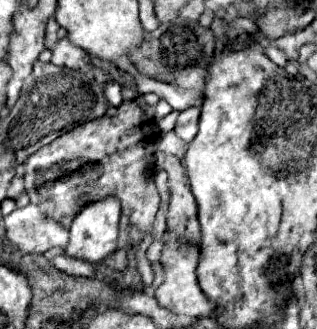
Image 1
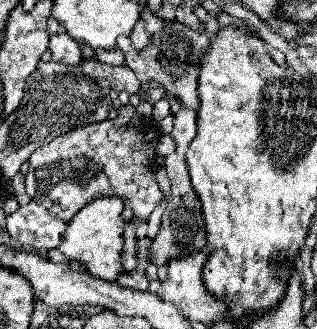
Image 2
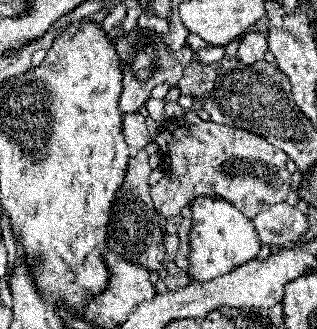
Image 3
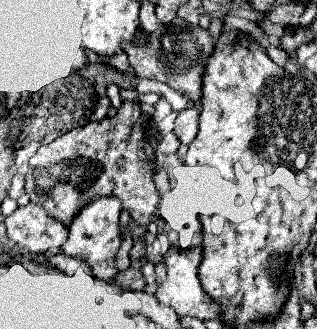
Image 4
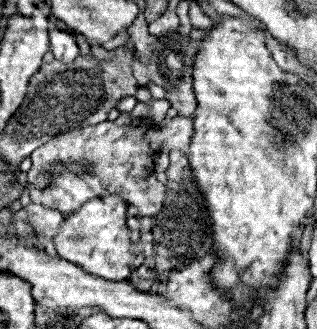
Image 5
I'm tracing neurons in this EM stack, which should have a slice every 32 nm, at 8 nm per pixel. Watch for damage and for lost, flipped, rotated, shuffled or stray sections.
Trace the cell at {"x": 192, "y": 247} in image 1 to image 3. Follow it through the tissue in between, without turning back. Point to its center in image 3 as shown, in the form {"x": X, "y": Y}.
{"x": 129, "y": 284}

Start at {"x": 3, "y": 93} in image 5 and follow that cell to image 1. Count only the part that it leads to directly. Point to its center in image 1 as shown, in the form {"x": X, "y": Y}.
{"x": 31, "y": 23}

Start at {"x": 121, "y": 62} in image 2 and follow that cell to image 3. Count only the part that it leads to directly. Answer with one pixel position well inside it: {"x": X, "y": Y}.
{"x": 211, "y": 55}

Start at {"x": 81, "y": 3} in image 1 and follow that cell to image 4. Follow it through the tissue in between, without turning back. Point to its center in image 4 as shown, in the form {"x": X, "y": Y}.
{"x": 99, "y": 15}

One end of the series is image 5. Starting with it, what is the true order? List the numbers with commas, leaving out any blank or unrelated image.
5, 3, 2, 4, 1

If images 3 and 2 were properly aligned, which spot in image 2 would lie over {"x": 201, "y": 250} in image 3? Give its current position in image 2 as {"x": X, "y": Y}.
{"x": 115, "y": 250}

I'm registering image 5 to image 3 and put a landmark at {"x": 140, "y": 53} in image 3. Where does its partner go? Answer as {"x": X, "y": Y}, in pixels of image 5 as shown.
{"x": 176, "y": 53}

